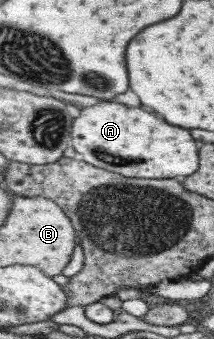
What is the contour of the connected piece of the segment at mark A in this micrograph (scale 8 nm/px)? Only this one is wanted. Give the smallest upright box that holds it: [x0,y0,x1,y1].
[69,100,198,179]

